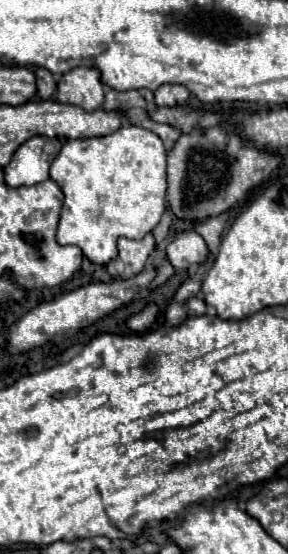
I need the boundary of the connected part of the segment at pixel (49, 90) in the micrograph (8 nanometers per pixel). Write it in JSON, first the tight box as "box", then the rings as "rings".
{"box":[36,68,56,100],"rings":[[[36,68],[36,86],[38,86],[38,96],[42,100],[50,100],[52,94],[56,92],[54,76],[46,68]]]}

